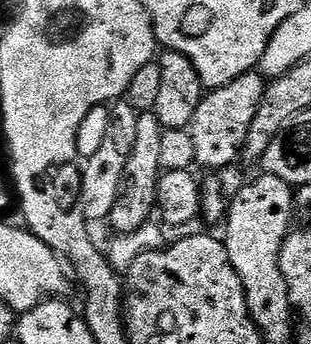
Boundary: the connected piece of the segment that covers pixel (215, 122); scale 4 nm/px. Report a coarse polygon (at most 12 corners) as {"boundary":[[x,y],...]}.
{"boundary":[[252,71],[204,96],[195,165],[240,160],[265,81]]}

